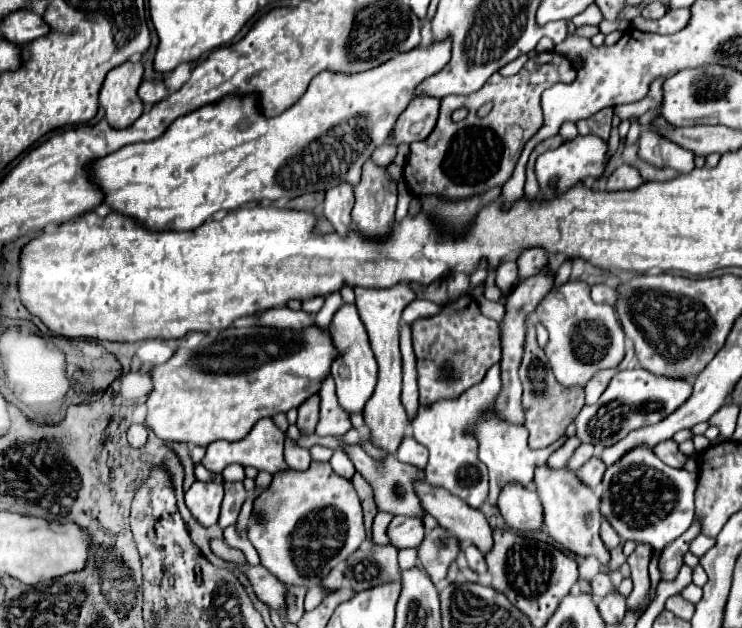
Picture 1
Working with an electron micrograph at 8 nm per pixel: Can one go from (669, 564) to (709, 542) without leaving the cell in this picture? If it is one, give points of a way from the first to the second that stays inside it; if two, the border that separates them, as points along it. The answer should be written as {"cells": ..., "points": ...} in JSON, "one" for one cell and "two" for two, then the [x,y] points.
{"cells":"two","points":[[689,551],[691,540],[696,539],[696,537],[698,537],[698,535],[701,532]]}

